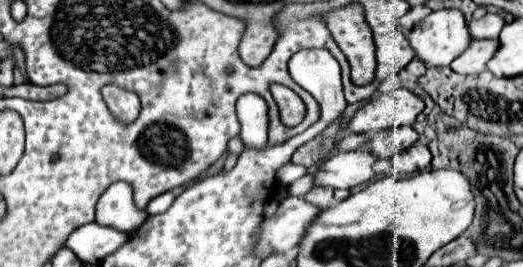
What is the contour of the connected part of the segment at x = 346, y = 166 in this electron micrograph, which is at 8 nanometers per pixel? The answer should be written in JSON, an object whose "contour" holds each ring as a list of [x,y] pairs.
{"contour":[[[354,150],[354,152],[334,152],[320,168],[318,172],[314,174],[314,186],[316,188],[354,188],[354,186],[360,186],[364,182],[368,182],[370,178],[374,178],[374,166],[376,158],[372,154],[366,154],[366,152],[360,152],[360,150]]]}

